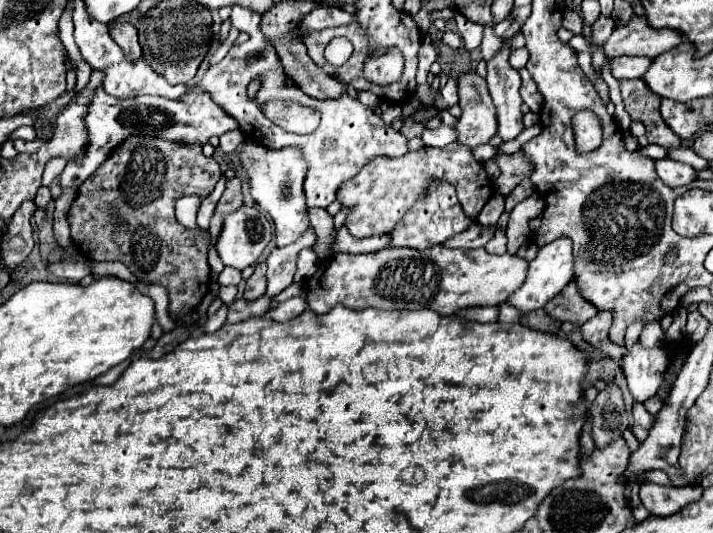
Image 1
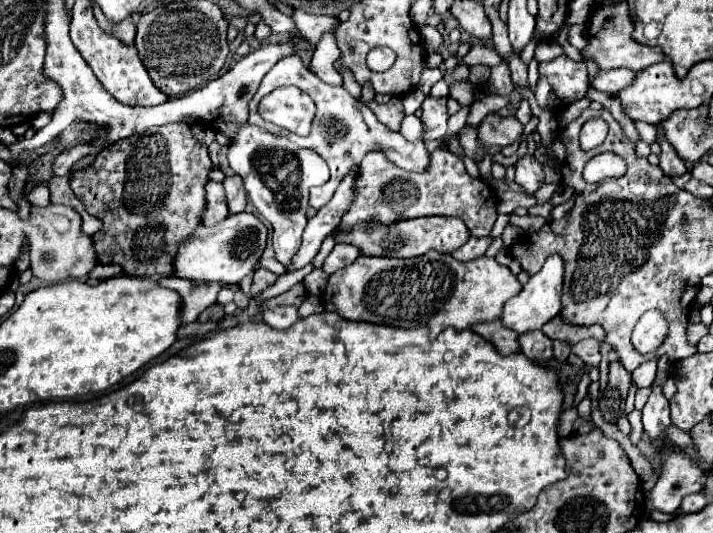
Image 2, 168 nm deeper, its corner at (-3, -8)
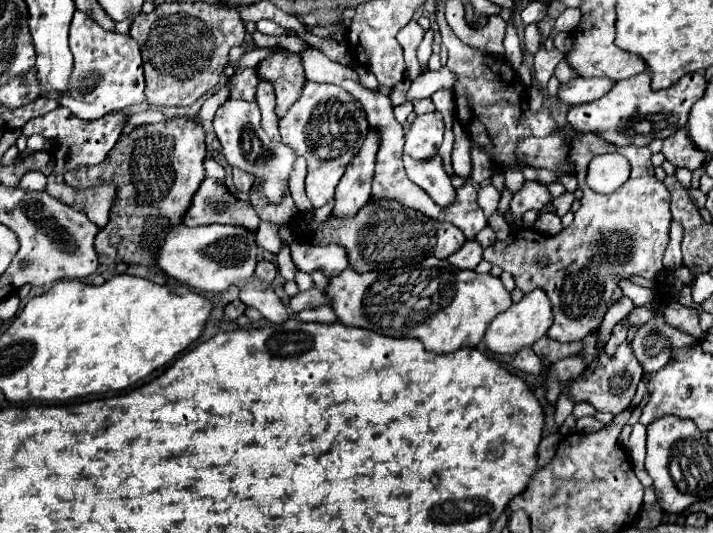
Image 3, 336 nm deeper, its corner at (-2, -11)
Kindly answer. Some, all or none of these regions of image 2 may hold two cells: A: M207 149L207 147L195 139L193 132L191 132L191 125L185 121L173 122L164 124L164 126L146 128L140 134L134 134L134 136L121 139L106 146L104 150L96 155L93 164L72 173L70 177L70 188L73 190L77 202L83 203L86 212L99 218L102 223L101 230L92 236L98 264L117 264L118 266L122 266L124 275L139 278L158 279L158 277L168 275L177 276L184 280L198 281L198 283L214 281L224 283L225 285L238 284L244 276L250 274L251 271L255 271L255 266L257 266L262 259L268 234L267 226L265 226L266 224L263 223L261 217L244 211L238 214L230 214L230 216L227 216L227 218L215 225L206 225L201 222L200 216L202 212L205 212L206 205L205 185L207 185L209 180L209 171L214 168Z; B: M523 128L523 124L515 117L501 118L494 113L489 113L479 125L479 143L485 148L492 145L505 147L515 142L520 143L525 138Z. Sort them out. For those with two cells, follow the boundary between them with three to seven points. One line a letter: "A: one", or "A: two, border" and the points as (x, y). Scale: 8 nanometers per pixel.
A: two, border (201, 222), (178, 245), (171, 259), (174, 275)
B: one

